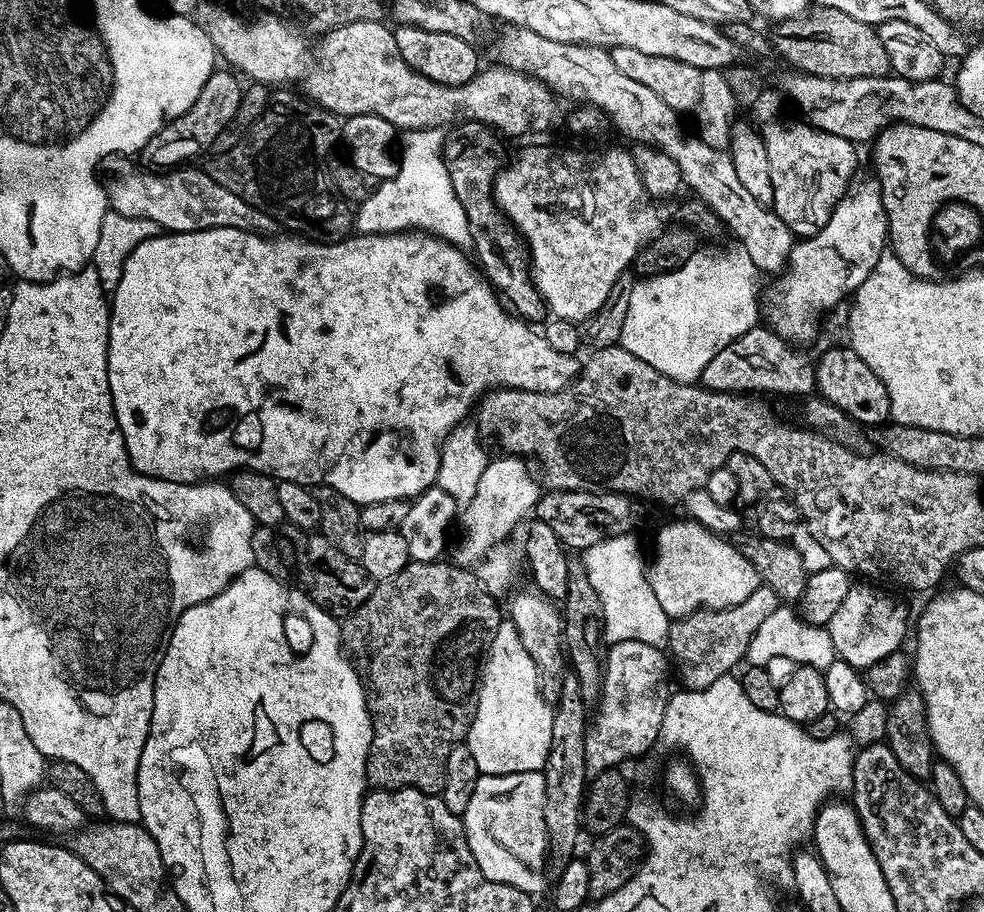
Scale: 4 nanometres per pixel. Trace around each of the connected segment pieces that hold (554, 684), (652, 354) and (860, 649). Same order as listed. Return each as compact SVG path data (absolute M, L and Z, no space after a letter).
M535 590L516 592L512 597L510 596L507 597L508 608L506 604L507 619L511 620L512 625L518 630L518 638L522 638L522 646L526 646L534 666L540 672L540 696L547 704L555 706L566 675L566 662L562 657L564 621L561 609L547 596L541 596Z
M731 245L722 252L695 251L673 271L639 279L630 295L619 345L672 381L699 381L706 364L760 318L756 267L744 246Z
M854 584L849 587L845 601L826 626L831 636L831 641L834 642L837 657L857 670L867 670L874 662L881 661L882 658L888 657L890 653L899 651L903 647L901 644L907 630L908 633L910 630L910 624L908 628L907 606L902 602L894 601L892 597L882 592L884 591L883 589L870 584L865 585L856 586Z

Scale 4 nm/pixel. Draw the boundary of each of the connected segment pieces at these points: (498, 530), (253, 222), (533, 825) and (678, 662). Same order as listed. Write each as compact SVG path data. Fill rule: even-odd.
M511 454L501 457L501 460L489 459L486 470L482 470L482 478L478 478L478 490L474 490L474 498L463 505L464 537L456 548L454 560L457 565L479 565L493 551L491 548L506 539L515 530L516 523L520 519L523 521L540 501L541 485L532 481L532 476L524 465L527 463L521 457Z
M117 154L107 161L108 184L106 180L106 199L109 209L129 218L149 219L156 222L159 229L168 232L197 232L207 228L237 228L247 232L272 234L278 225L273 216L250 206L234 190L218 186L207 171L192 166L176 166L161 174L147 167L139 168L135 159Z
M543 771L478 776L477 785L474 786L474 792L470 797L470 804L466 806L462 819L468 845L474 854L474 862L478 862L478 870L482 870L482 874L486 874L490 882L502 882L506 886L514 886L529 894L537 894L536 892L542 891L544 887L549 887L550 873L546 867L548 835L546 818L542 818L545 794Z
M768 585L758 586L744 602L727 609L698 610L691 612L688 616L675 619L668 630L668 642L666 645L669 657L671 658L674 670L676 668L678 676L687 691L694 689L705 689L711 683L716 682L718 678L729 675L732 669L740 660L741 662L747 655L750 638L757 632L759 626L762 626L770 615L774 614L776 609L782 606L782 601L776 591Z

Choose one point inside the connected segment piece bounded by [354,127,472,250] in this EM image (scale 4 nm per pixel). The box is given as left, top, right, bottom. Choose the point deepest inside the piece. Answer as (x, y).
(420, 196)

